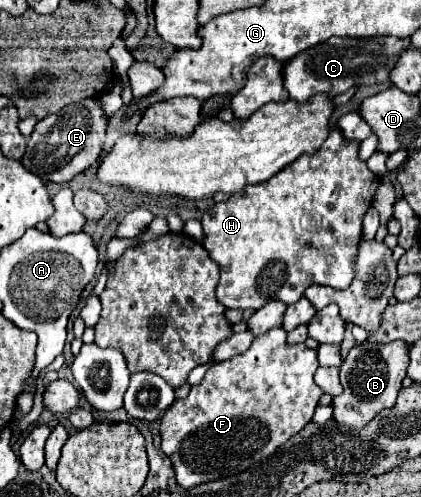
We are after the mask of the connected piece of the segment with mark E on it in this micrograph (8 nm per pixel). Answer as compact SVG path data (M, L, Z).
M95 99L67 105L63 111L59 111L59 115L49 115L37 123L33 135L27 141L27 151L21 157L21 165L43 181L71 181L77 173L83 173L87 167L91 167L101 155L105 129L107 117Z

